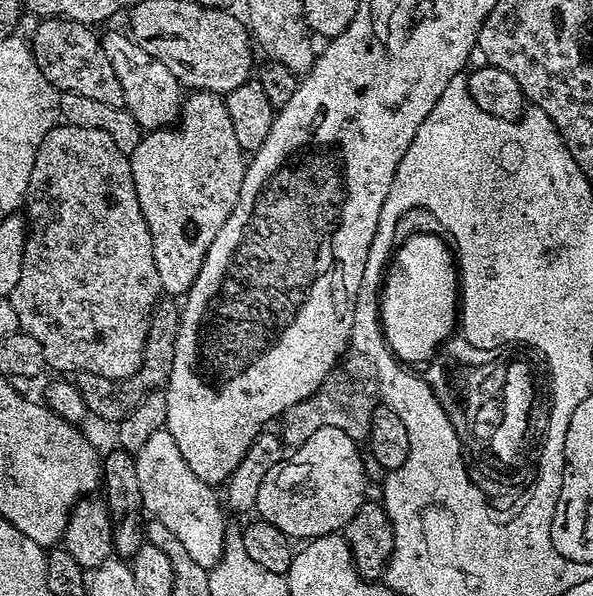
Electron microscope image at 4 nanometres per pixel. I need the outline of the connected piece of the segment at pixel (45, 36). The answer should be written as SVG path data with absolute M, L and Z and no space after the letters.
M60 17L42 19L36 25L31 38L33 60L52 87L58 92L83 93L83 97L91 97L94 101L124 107L123 85L119 85L119 77L115 77L115 69L111 69L111 61L107 61L101 39L92 26Z

